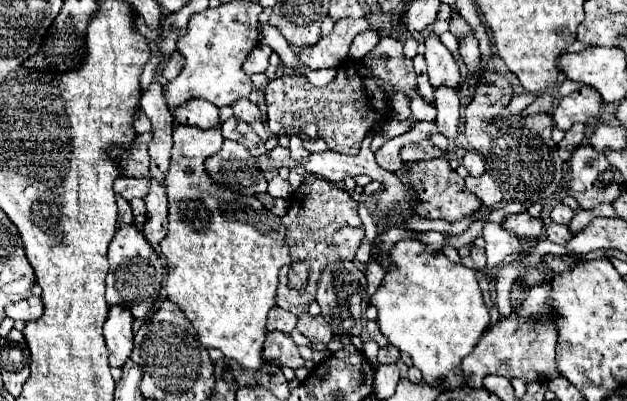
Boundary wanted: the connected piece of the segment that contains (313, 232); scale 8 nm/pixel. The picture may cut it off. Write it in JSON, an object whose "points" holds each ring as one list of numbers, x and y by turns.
{"points":[[307,174,299,190,295,192,297,196,291,196,291,208,283,216,283,224,287,228,287,244,291,246,291,256,293,262,301,260,311,266,311,280,303,290,289,288,287,284,287,270,281,270,279,276,279,288,277,288,277,306,283,310,293,312,295,316,301,316,307,312,309,304,315,300,315,290,317,282,321,278,321,272,325,270,327,264,339,262,339,260,353,260,357,248,361,246,363,240,363,222,357,214,357,202,341,188,335,184,315,178,313,174]]}

